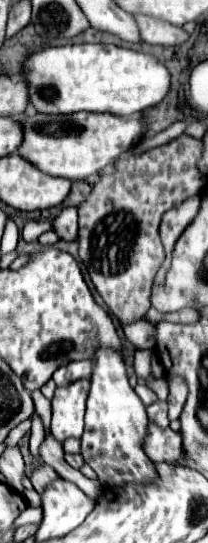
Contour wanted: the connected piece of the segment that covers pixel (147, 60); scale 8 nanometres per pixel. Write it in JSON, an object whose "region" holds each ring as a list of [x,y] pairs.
{"region":[[[62,45],[34,53],[26,61],[32,105],[40,113],[110,111],[134,115],[158,105],[170,93],[170,71],[154,55],[116,45]]]}

